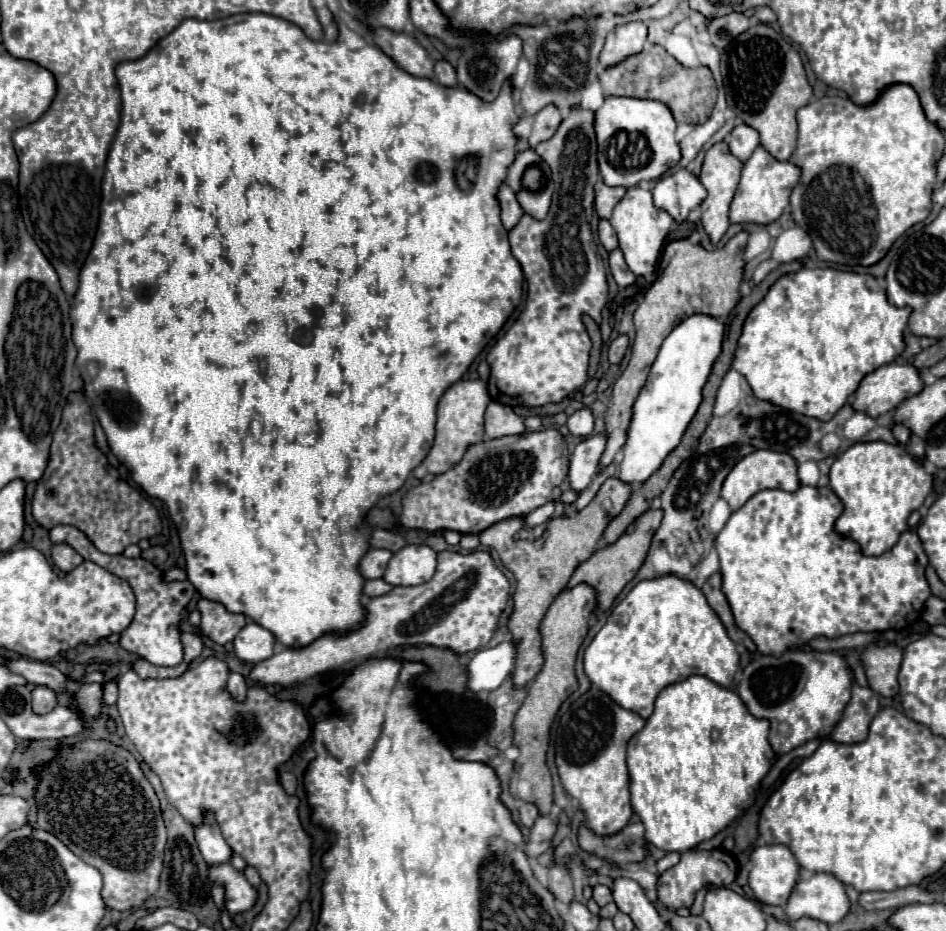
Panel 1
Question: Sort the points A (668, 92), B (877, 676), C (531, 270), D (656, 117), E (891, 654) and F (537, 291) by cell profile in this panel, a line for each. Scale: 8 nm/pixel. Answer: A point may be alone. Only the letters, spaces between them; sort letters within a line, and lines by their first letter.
A
B E
C F
D

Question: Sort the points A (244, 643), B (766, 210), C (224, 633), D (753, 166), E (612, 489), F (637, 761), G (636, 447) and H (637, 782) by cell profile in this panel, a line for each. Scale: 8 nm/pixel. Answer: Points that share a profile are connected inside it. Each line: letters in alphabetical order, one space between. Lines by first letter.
A
B D
C
E
F H
G

